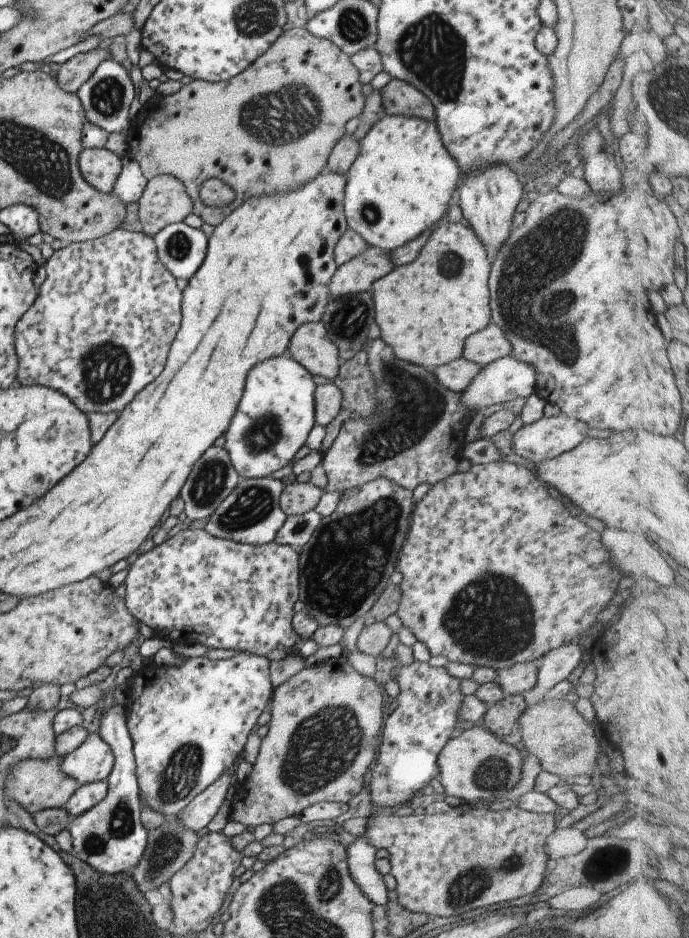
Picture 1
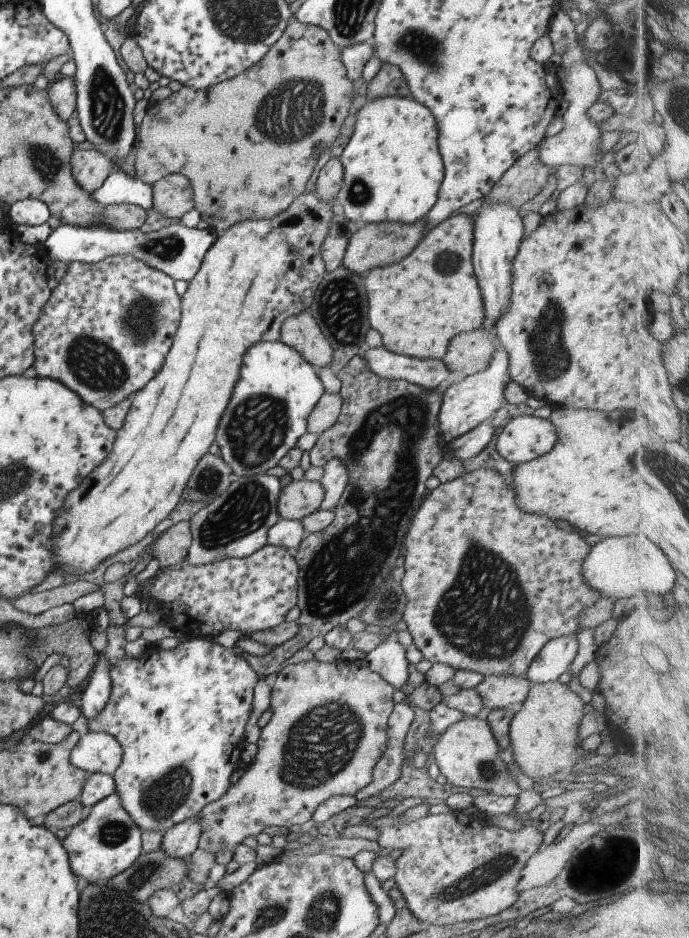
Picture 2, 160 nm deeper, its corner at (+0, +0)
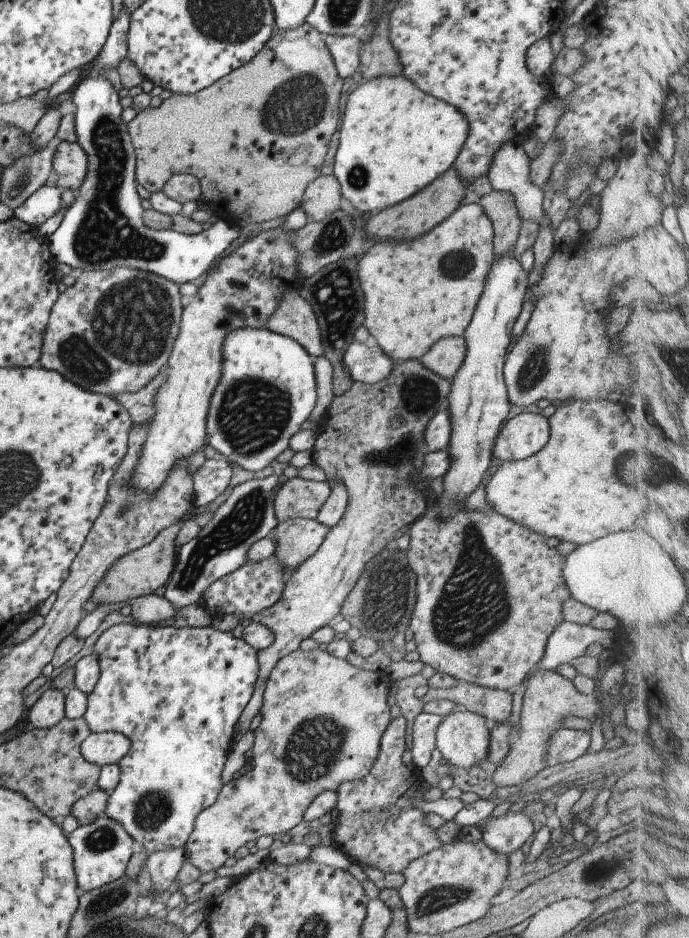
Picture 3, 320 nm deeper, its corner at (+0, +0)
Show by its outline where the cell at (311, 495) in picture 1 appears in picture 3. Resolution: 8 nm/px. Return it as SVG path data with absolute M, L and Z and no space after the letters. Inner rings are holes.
M291 478L277 490L273 498L273 509L279 524L291 519L314 520L329 497L330 484L327 481L314 482Z

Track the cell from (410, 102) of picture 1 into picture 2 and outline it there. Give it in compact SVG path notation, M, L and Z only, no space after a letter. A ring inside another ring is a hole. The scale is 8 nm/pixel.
M381 63L377 74L366 84L367 100L375 100L375 98L383 98L383 96L410 98L409 88L403 79L403 74L391 64Z

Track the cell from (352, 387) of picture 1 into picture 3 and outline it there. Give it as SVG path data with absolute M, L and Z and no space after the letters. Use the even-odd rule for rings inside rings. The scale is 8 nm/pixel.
M415 362L415 366L407 364L405 370L403 366L399 366L395 376L387 376L385 380L376 383L361 384L353 381L346 392L332 398L326 415L317 423L317 428L314 430L316 440L311 450L312 463L323 469L327 482L331 478L341 480L346 491L346 506L339 522L328 529L315 554L307 556L288 574L283 596L279 598L279 602L273 604L268 611L257 612L252 616L254 623L271 630L273 642L269 647L256 652L258 674L249 702L243 708L235 726L234 743L248 732L251 719L259 713L264 687L275 664L282 660L283 656L298 650L299 643L311 637L317 629L327 624L332 625L338 619L341 604L351 592L363 566L373 556L377 556L379 550L383 550L385 545L393 543L393 536L397 530L403 531L426 510L425 499L414 488L416 476L421 470L427 452L427 446L423 442L423 429L447 402L449 386L451 386L449 379L435 375Z

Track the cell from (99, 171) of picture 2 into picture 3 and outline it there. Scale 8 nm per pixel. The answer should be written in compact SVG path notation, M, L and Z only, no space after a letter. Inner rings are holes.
M60 141L53 152L51 168L59 190L79 190L87 176L87 156L79 144Z

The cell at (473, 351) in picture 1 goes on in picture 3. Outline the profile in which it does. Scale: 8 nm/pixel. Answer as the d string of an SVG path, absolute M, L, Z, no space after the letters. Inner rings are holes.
M447 336L437 340L427 353L420 356L420 364L433 374L451 379L465 358L465 342L462 336Z

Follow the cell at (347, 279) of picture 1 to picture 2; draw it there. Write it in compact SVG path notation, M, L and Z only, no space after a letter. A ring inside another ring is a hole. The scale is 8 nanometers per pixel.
M421 218L415 224L381 223L358 226L355 234L350 237L340 265L347 268L347 272L355 272L357 276L363 278L367 274L367 270L371 270L373 266L387 266L387 264L399 262L424 237L423 220L424 218Z

